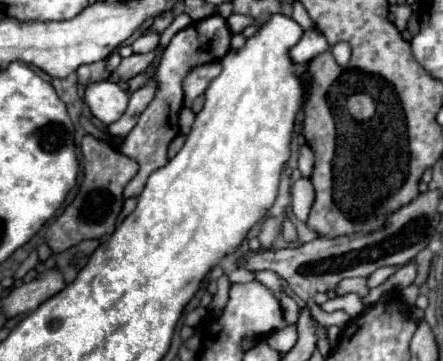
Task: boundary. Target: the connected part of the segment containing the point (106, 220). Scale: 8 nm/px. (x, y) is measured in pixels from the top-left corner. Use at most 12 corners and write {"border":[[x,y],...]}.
{"border":[[83,137],[85,177],[47,227],[63,253],[113,233],[137,161]]}

